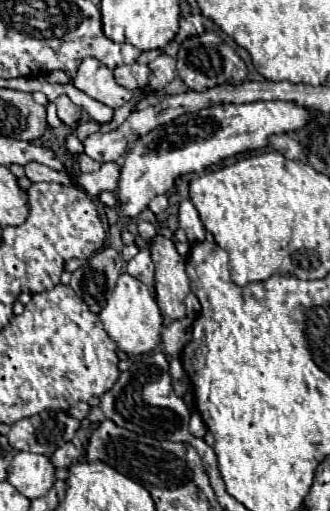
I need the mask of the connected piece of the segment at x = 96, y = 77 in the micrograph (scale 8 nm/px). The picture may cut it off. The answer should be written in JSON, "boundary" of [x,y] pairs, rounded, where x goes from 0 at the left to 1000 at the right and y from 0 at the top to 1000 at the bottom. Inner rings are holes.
{"boundary":[[[258,114],[239,125],[221,164],[239,176],[252,176],[258,184],[270,184],[276,192],[288,192],[336,211],[361,211],[397,196],[397,180],[385,172],[361,168],[342,153],[342,137],[330,137],[294,114]]]}

